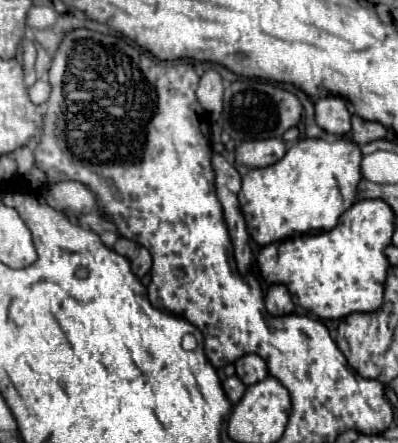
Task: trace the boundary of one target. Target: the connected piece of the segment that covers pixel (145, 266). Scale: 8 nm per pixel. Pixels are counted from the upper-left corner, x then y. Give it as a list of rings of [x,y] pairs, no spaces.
[[[119,238],[113,246],[113,250],[121,256],[125,256],[131,262],[131,270],[135,276],[143,278],[151,270],[151,254],[139,246],[137,242],[131,242],[127,238]]]

